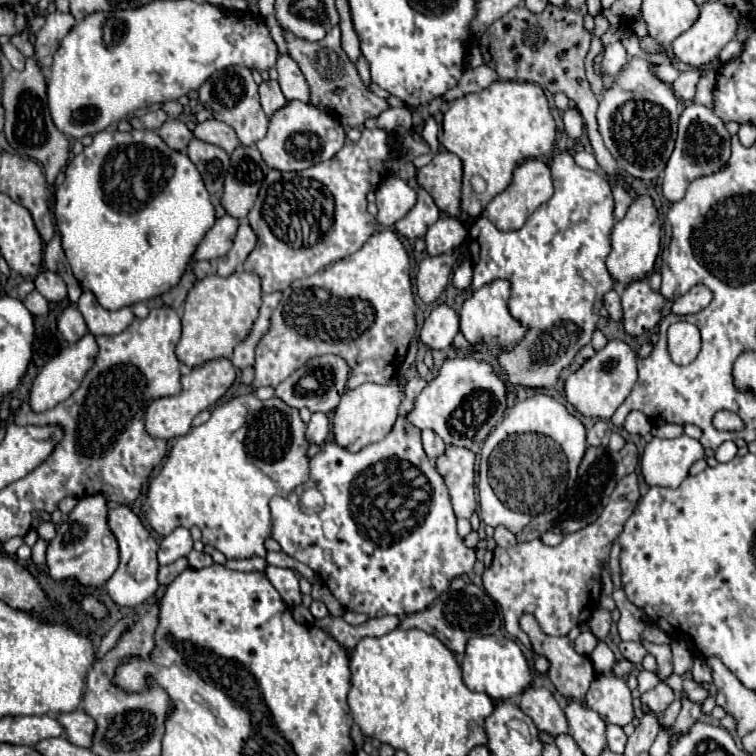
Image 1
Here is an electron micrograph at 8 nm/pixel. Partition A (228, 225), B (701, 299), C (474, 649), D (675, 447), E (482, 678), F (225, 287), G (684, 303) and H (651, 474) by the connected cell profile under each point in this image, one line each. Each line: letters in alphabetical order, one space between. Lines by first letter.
A
B G
C E
D H
F

